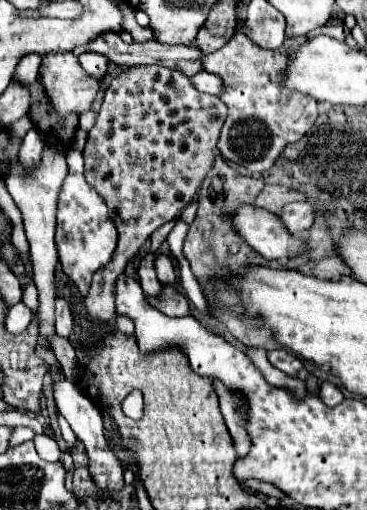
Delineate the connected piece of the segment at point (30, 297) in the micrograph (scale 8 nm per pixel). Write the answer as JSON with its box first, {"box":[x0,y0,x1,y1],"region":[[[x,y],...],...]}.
{"box":[23,278,39,314],"region":[[[27,278],[27,288],[23,290],[23,302],[33,310],[33,314],[37,314],[37,302],[39,302],[39,294],[37,288],[33,286],[31,278]]]}

